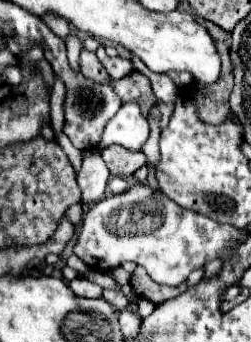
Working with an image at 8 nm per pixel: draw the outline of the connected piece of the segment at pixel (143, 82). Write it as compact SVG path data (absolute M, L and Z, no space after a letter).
M135 71L129 77L125 77L121 81L115 81L111 85L113 85L113 89L119 93L119 97L123 101L131 101L131 99L139 101L141 113L147 117L151 105L155 103L155 95L153 95L153 89L151 89L151 81L145 75Z

